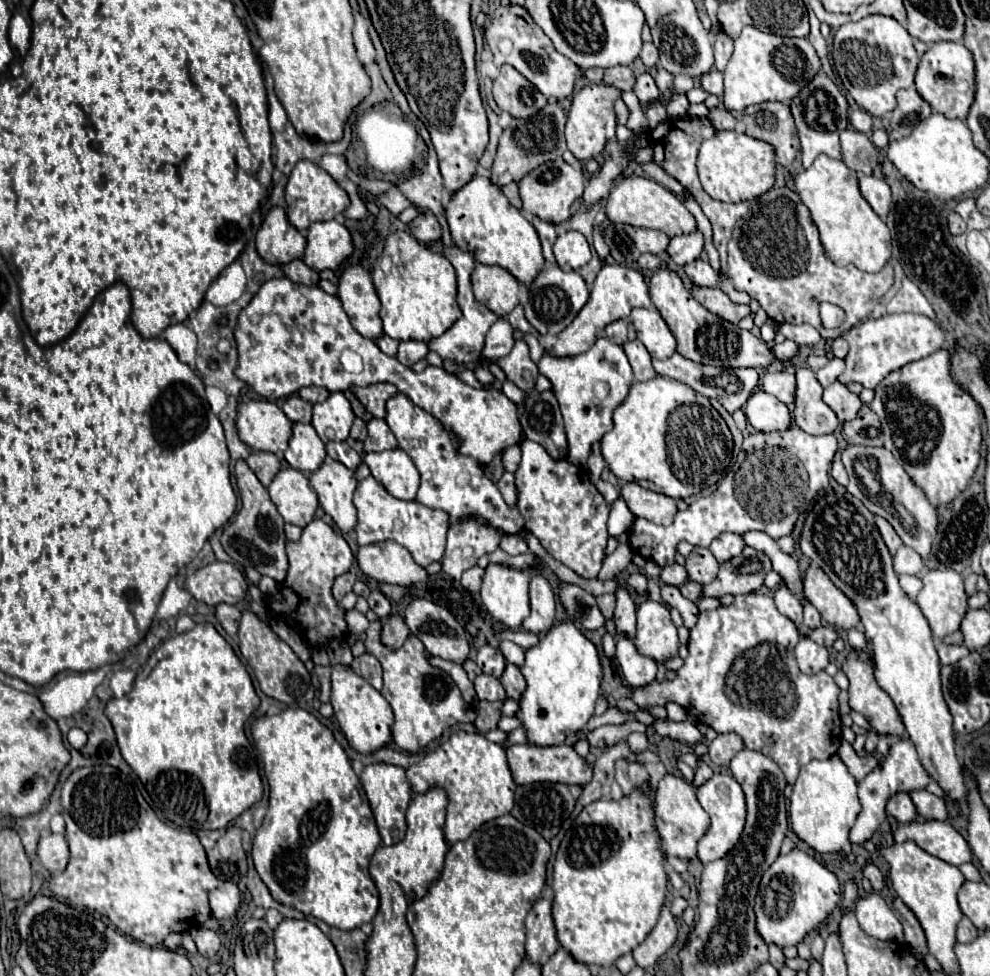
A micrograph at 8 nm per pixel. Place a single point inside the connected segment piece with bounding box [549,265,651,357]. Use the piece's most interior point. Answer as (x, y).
(617, 289)

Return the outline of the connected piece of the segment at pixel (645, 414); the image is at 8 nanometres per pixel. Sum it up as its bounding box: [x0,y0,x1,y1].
[601,375,733,499]

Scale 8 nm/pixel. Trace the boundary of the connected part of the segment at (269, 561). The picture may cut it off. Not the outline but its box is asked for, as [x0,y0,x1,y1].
[221,461,287,583]

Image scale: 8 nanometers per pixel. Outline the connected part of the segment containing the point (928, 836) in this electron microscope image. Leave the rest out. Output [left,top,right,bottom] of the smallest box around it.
[893,821,973,865]

